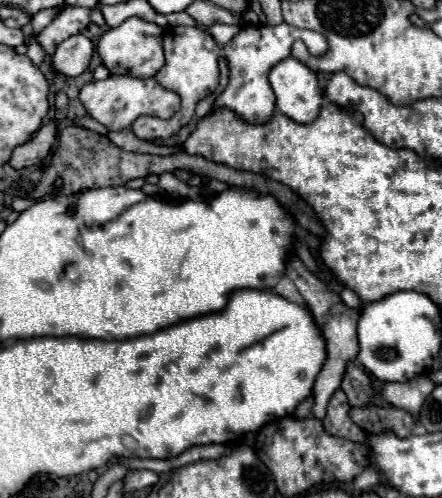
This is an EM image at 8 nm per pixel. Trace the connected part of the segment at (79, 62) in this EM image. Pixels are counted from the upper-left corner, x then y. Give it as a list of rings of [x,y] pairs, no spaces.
[[[78,33],[62,41],[52,57],[52,65],[58,73],[66,77],[78,77],[90,67],[92,43],[86,35]]]

